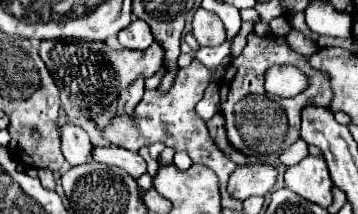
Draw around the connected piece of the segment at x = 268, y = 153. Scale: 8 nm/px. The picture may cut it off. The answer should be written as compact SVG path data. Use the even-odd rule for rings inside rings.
M250 34L244 52L238 58L230 60L220 82L220 112L226 120L226 138L230 146L242 152L252 164L258 162L278 166L280 154L284 154L296 140L300 140L300 110L304 108L304 104L312 102L328 106L328 98L330 86L326 86L326 78L322 78L322 74L314 74L314 70L310 70L310 66L302 62L302 56L288 48L284 38L260 38L256 34ZM276 64L296 66L306 74L308 88L294 98L270 96L264 88L264 74Z

